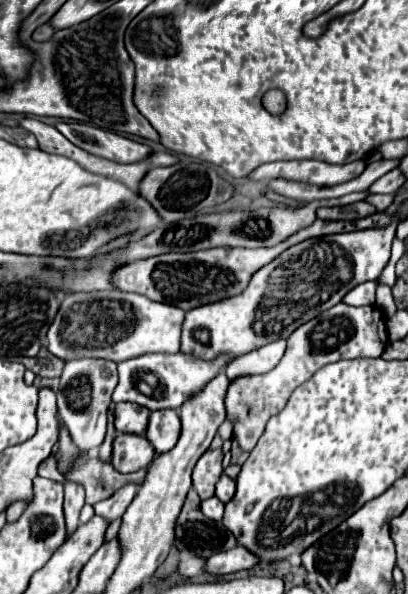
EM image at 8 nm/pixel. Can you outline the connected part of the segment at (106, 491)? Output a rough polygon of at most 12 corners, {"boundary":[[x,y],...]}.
{"boundary":[[81,458],[71,480],[83,484],[85,502],[107,500],[129,484],[145,482],[145,470],[121,474],[99,460]]}

